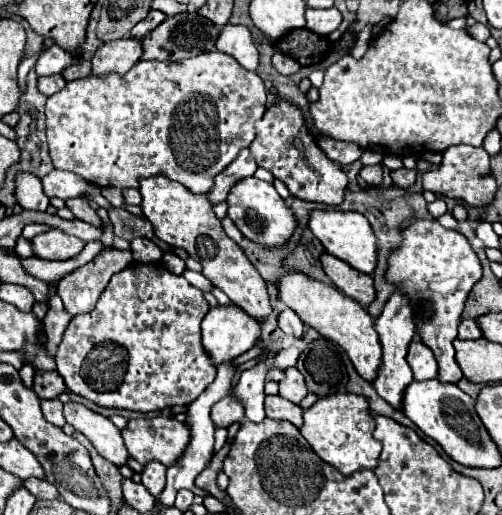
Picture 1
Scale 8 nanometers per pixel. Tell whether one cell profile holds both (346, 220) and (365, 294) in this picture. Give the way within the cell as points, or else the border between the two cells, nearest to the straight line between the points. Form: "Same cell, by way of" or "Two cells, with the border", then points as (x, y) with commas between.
Two cells, with the border (325, 252), (345, 261), (350, 267), (373, 276)

